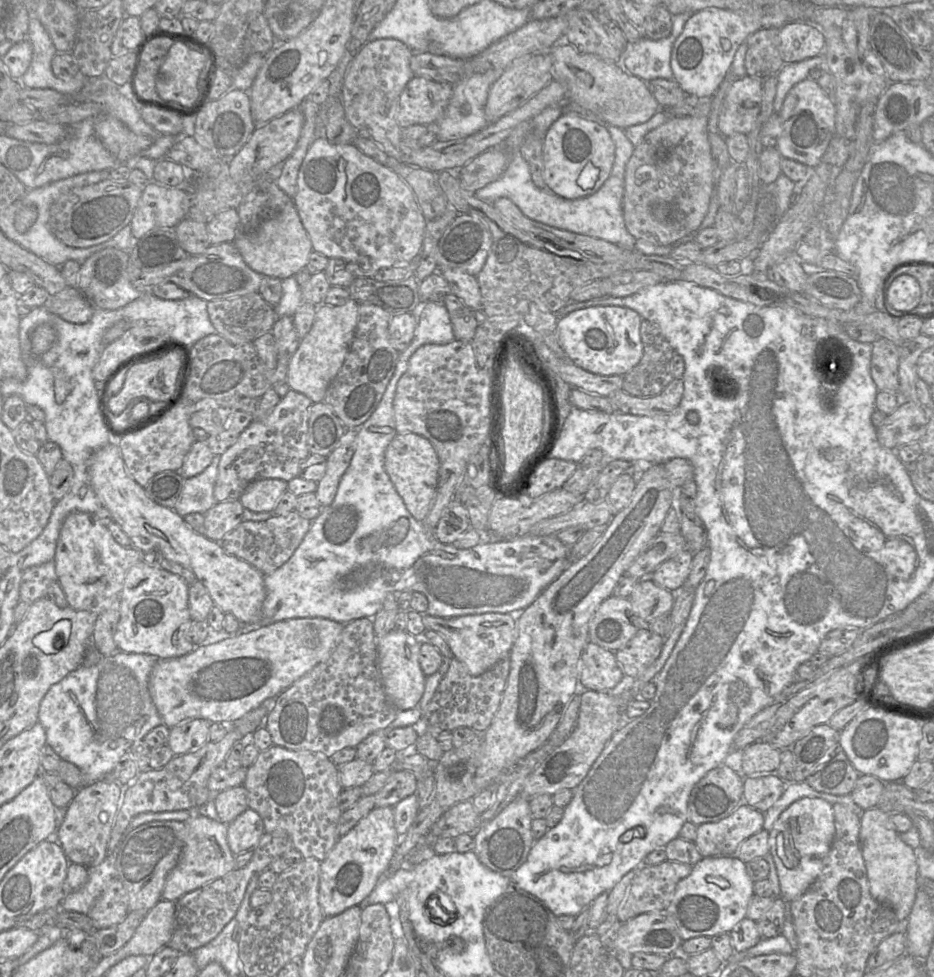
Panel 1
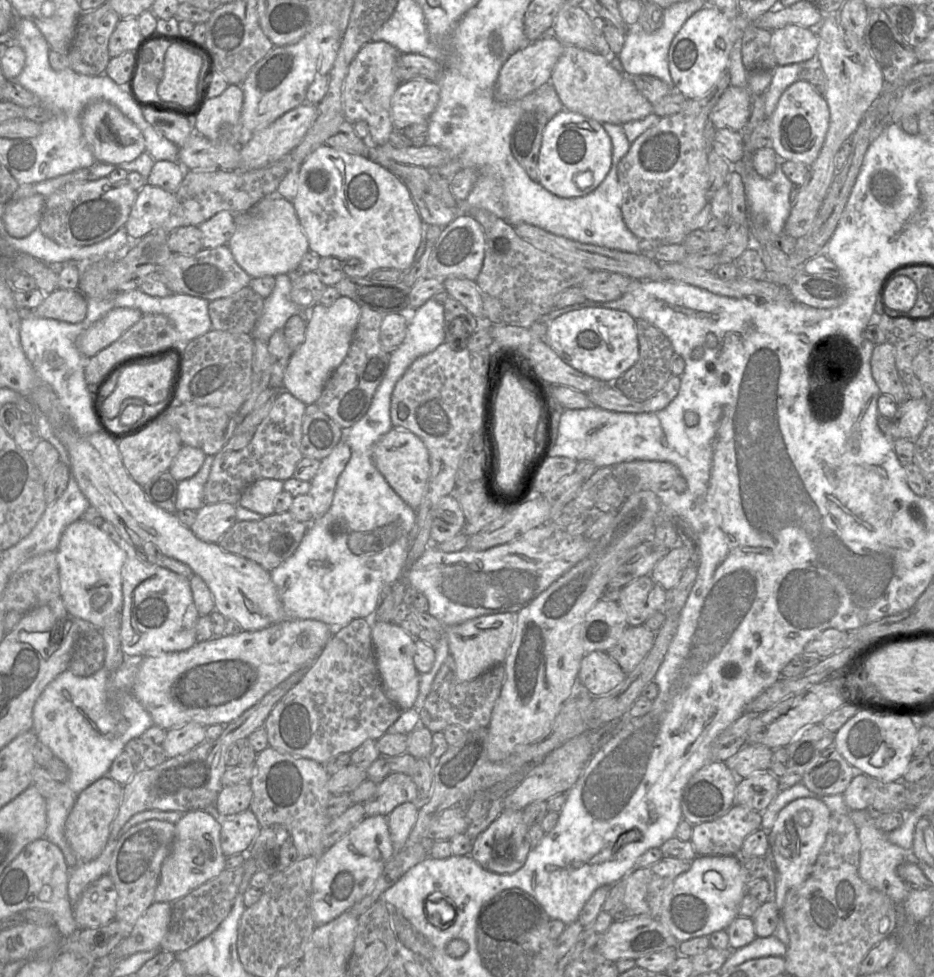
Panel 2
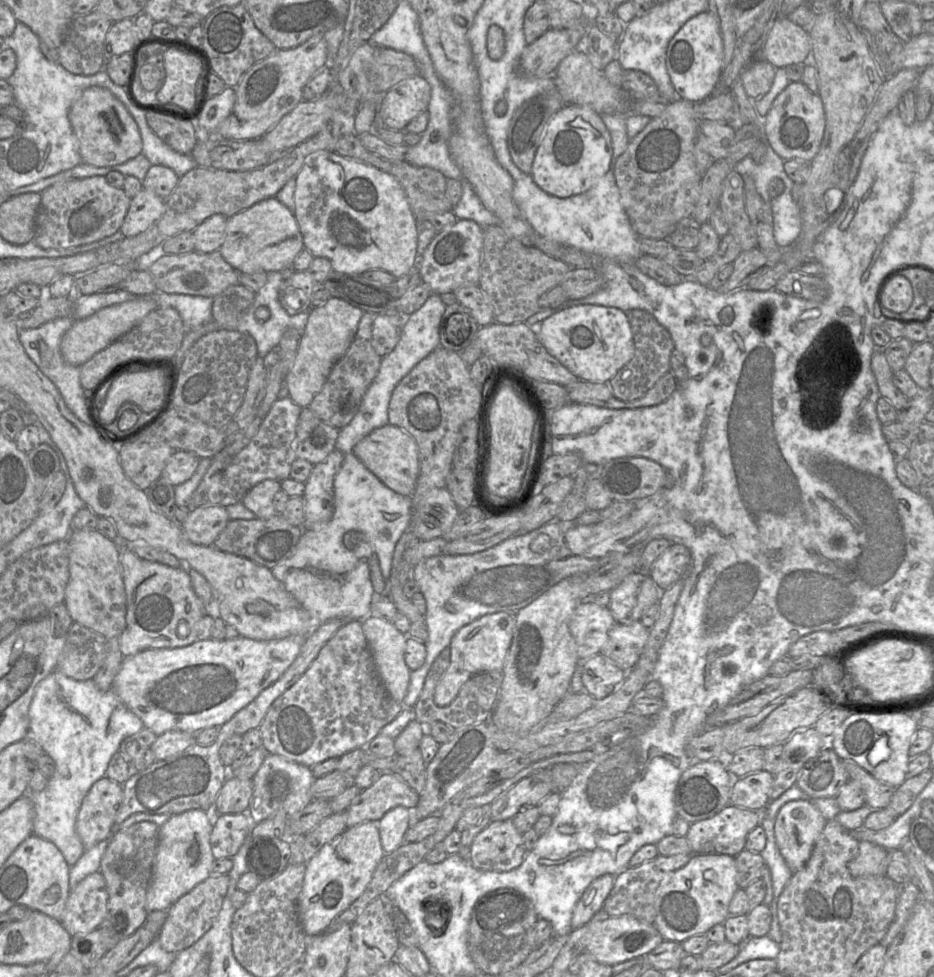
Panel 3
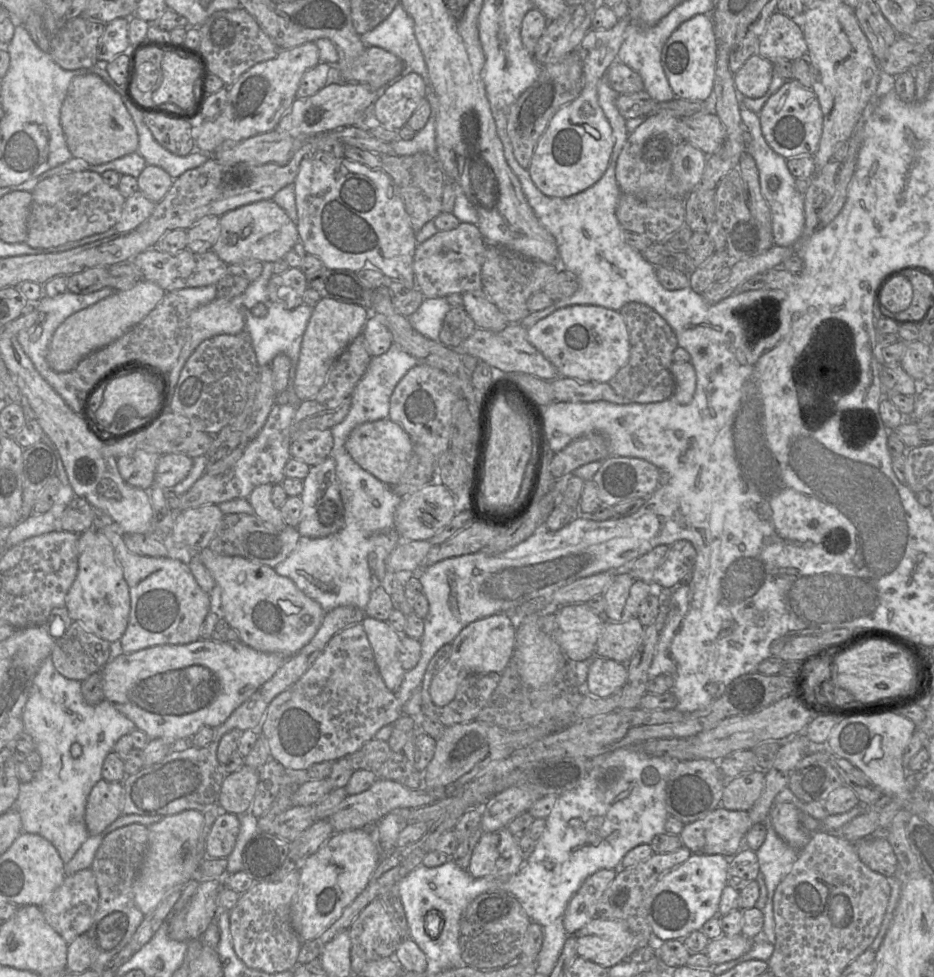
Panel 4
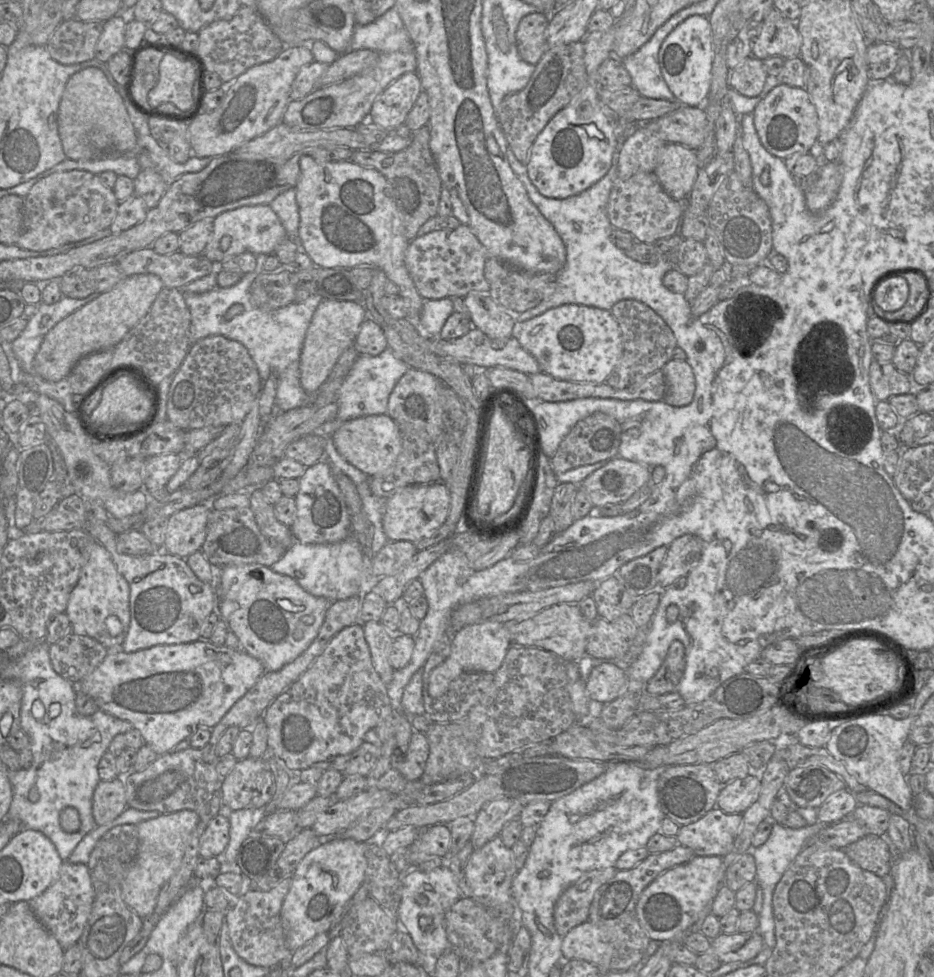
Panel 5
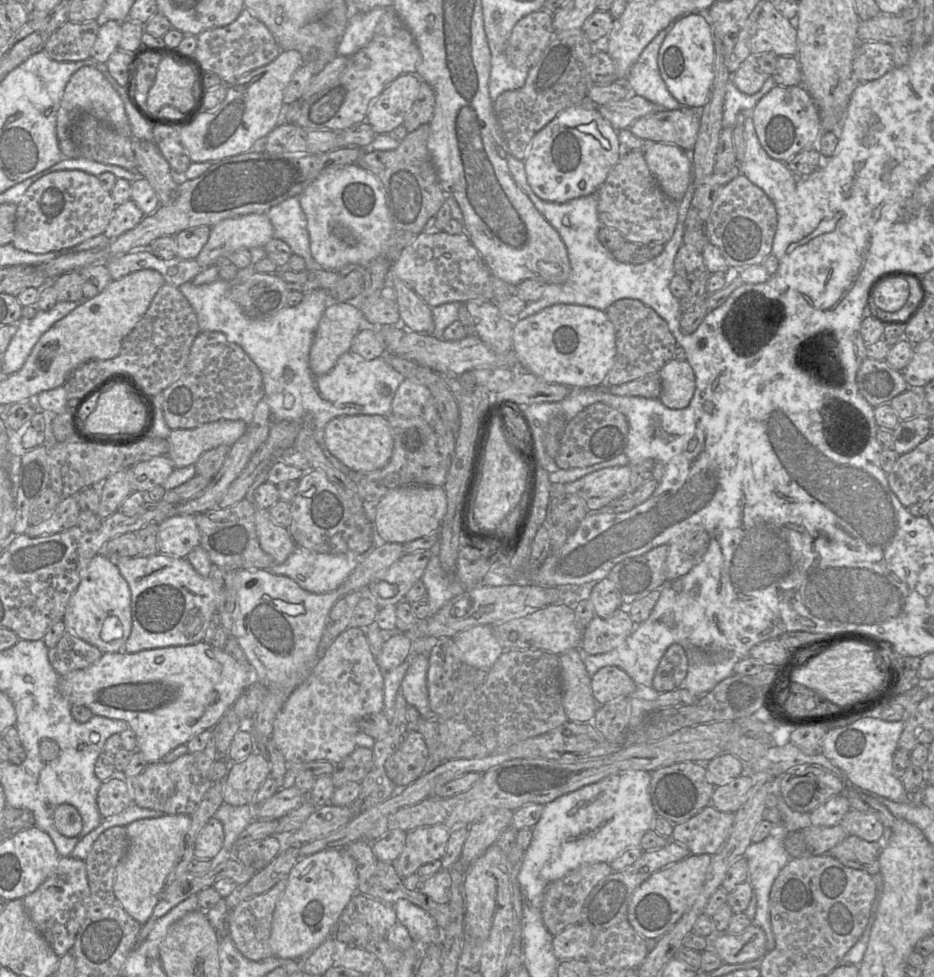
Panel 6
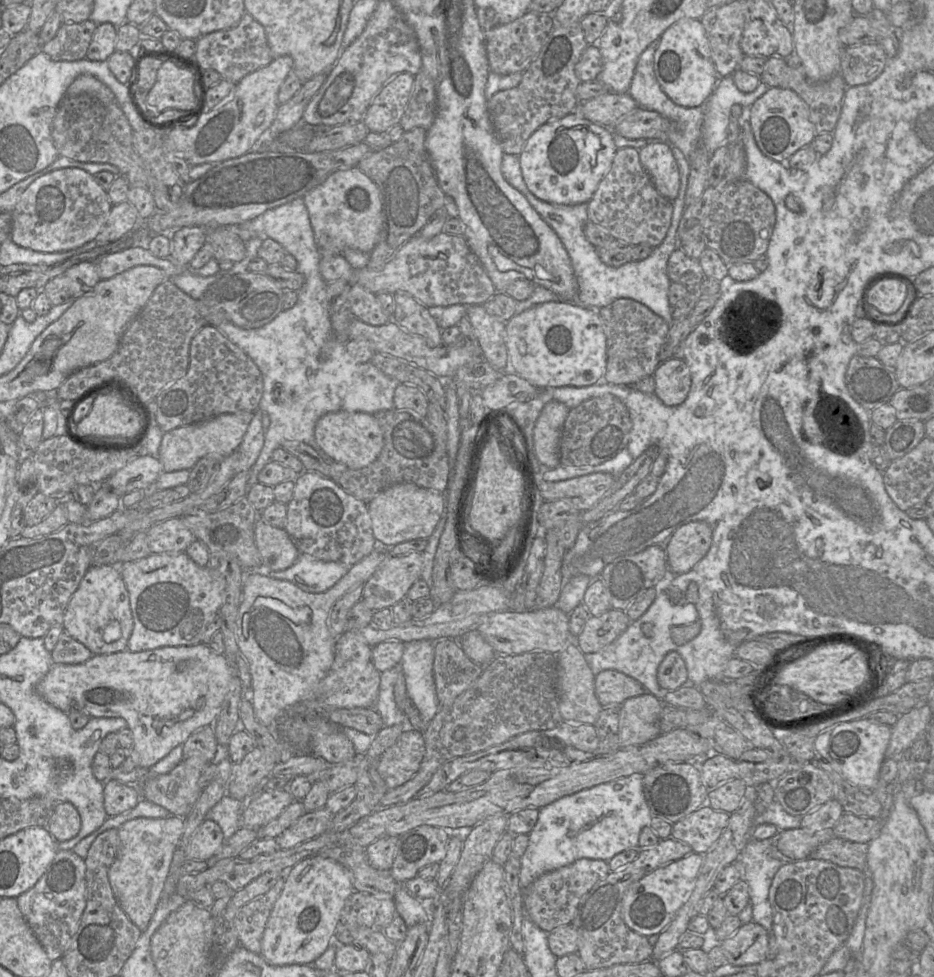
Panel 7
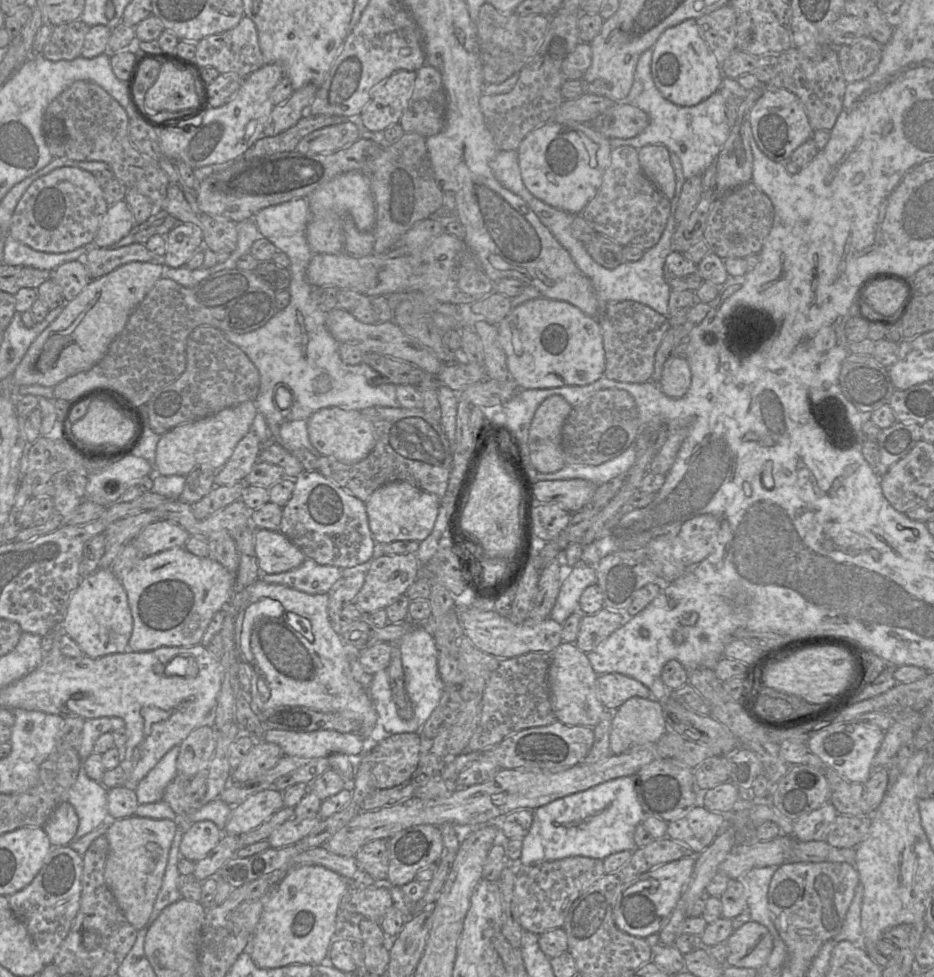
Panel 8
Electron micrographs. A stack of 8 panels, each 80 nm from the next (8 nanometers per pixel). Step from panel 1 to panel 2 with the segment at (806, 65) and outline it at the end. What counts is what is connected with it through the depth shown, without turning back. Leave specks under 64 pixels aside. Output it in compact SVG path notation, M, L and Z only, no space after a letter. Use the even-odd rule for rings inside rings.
M812 59L806 62L794 63L789 65L776 66L773 70L773 79L764 92L764 104L765 104L765 115L770 117L783 92L794 82L799 80L799 74L801 69L805 65L811 65L817 62L816 59Z

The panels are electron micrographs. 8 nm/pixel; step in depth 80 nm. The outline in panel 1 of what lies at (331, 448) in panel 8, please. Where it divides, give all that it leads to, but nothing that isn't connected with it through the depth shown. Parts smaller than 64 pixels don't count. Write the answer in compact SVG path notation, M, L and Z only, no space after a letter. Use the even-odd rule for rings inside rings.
M398 433L386 448L385 470L412 516L423 521L436 495L439 459L431 442L416 433Z

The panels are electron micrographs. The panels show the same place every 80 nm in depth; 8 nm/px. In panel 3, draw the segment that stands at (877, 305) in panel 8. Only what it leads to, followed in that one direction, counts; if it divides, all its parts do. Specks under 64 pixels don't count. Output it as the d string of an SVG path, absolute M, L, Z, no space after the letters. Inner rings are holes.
M900 274L885 281L880 289L878 301L880 305L892 312L906 312L913 301L913 289L910 281Z

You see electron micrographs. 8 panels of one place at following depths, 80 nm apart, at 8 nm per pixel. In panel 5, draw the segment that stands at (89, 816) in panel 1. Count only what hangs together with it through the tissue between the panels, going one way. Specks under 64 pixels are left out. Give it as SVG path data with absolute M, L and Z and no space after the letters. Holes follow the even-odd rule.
M124 776L101 780L92 799L92 813L97 826L117 818L127 808Z

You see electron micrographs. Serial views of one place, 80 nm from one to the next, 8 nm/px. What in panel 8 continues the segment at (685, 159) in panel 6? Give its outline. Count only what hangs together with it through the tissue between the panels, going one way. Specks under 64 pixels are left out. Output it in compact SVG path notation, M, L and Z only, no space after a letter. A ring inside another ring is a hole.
M662 144L646 145L638 150L644 174L668 200L675 195L676 179L669 150Z

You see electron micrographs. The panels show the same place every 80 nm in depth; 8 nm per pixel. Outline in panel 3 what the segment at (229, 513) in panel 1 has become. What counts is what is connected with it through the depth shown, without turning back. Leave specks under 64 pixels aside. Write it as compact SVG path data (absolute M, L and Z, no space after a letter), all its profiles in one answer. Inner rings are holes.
M205 505L191 510L186 520L180 525L185 536L192 543L212 546L229 520L226 507Z

